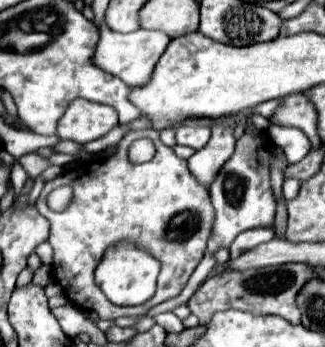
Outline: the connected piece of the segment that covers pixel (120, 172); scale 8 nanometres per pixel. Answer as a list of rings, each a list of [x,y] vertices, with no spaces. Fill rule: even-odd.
[[[132,130],[120,140],[110,158],[84,162],[46,182],[36,206],[38,212],[50,222],[48,242],[54,250],[52,268],[56,282],[62,286],[72,304],[82,310],[96,310],[102,320],[142,316],[156,304],[178,296],[204,256],[210,224],[214,222],[210,194],[206,188],[200,188],[194,176],[190,176],[186,160],[178,158],[172,148],[160,142],[158,130]],[[138,138],[150,138],[156,146],[156,156],[146,164],[128,162],[128,142]],[[58,186],[72,188],[72,200],[64,212],[50,210],[46,202],[48,194]],[[116,242],[132,242],[150,252],[162,264],[158,290],[142,306],[114,306],[94,282],[96,266],[104,258],[106,250]]]

